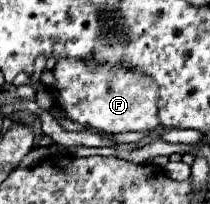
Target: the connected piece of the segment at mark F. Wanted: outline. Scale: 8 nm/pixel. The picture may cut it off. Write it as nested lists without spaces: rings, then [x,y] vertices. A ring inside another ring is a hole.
[[[60,60],[54,68],[56,84],[52,94],[58,106],[78,124],[94,126],[108,134],[120,132],[152,132],[160,126],[158,118],[158,86],[144,74],[124,68],[92,70],[84,60]]]

